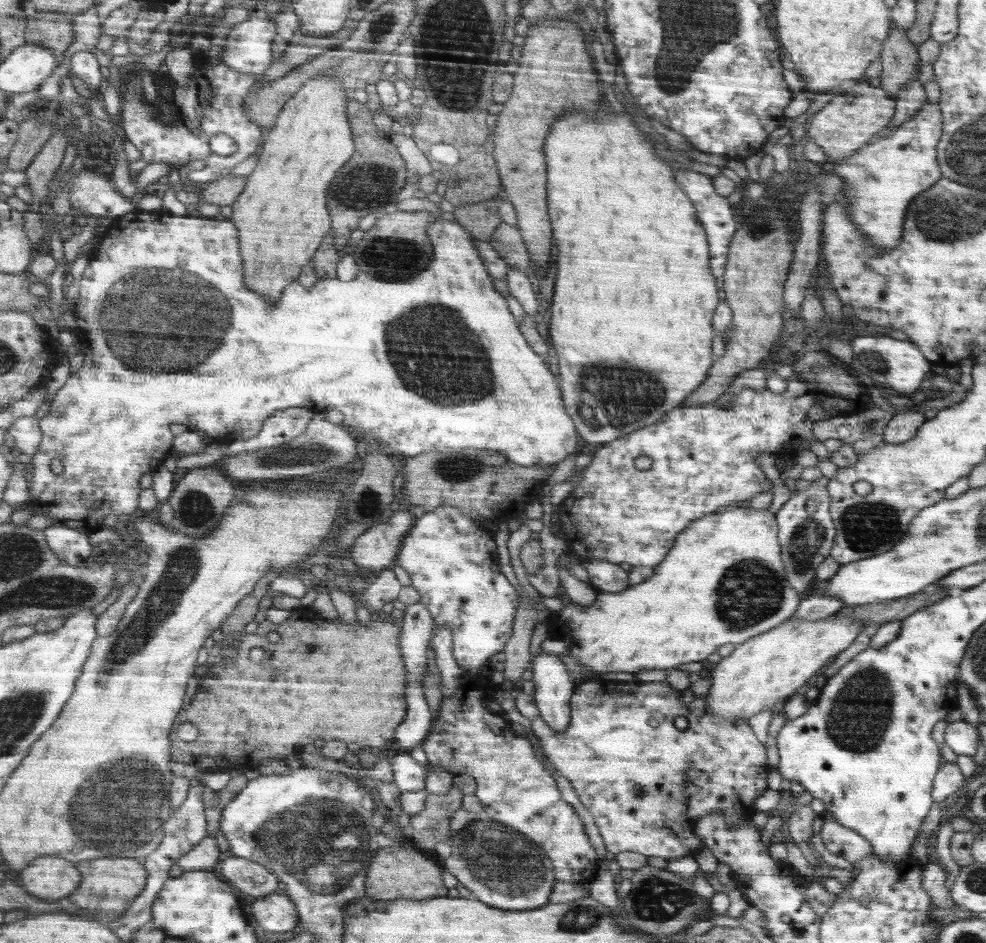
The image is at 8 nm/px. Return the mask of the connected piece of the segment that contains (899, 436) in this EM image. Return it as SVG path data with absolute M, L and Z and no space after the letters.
M909 408L907 412L894 415L883 432L883 442L902 444L914 438L920 426L924 426L930 414Z

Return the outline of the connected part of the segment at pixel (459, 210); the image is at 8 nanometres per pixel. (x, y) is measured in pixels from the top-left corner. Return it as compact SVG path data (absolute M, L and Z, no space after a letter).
M495 199L455 207L452 213L472 239L487 243L492 239L496 227L502 223L498 213L498 201Z

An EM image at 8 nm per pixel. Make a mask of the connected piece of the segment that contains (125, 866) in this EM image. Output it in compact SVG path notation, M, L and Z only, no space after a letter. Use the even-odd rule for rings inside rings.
M106 857L82 861L78 868L84 872L84 884L72 894L72 900L80 908L88 908L88 910L92 908L94 914L102 914L102 918L96 918L96 920L104 920L104 922L114 922L122 918L135 900L147 890L150 877L146 864L138 862L136 858ZM86 902L90 906L86 906Z

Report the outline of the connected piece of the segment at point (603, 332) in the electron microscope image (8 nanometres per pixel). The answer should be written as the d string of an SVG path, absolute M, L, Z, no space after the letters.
M606 112L600 118L586 118L582 114L568 114L558 116L544 140L544 159L546 159L547 176L547 205L552 228L555 229L558 260L556 260L556 282L554 282L554 297L552 298L552 318L550 320L550 340L554 345L560 371L560 388L564 388L564 404L568 404L568 411L580 410L582 406L590 408L586 412L572 412L576 416L576 428L580 428L580 438L586 444L596 446L600 443L611 443L613 440L630 435L631 432L653 425L663 419L669 411L684 403L692 392L696 391L706 380L706 372L712 366L712 316L718 306L718 288L714 276L710 274L708 266L708 242L704 228L696 220L696 212L692 202L686 194L676 186L672 180L672 170L664 164L652 150L652 146L638 138L642 132L636 128L634 122L626 120L626 116L610 116Z

